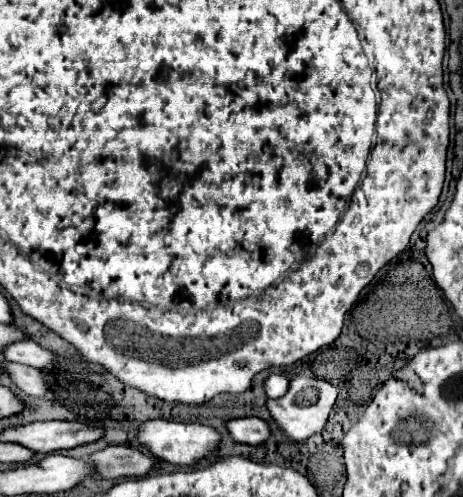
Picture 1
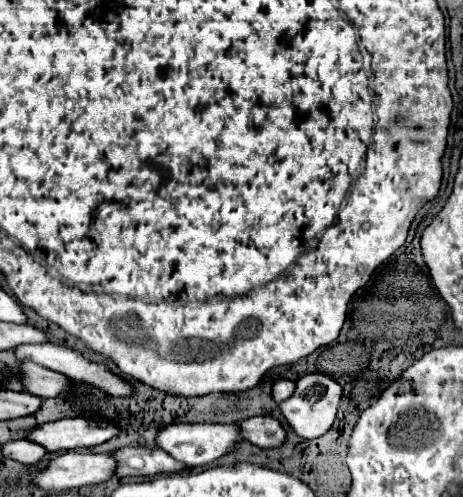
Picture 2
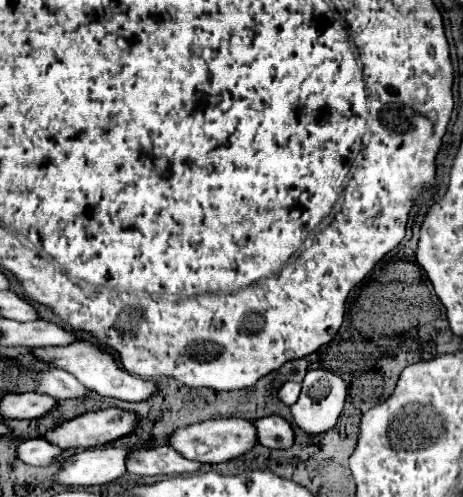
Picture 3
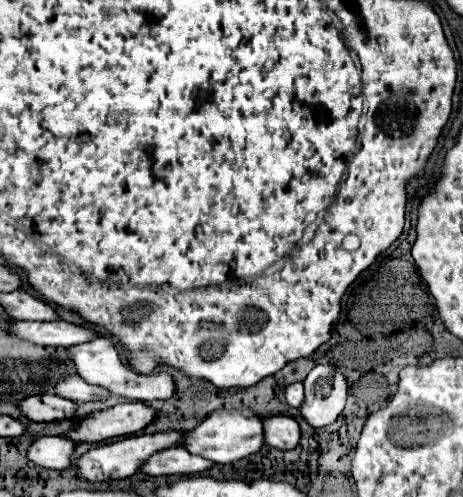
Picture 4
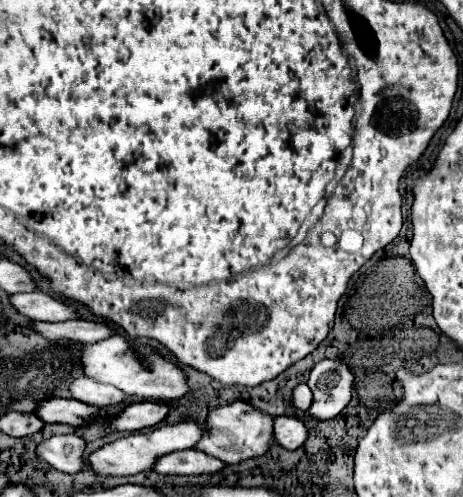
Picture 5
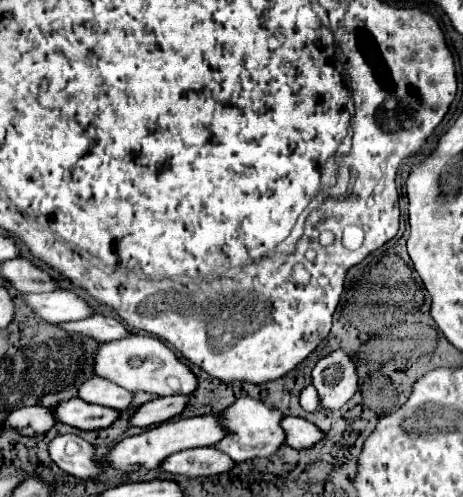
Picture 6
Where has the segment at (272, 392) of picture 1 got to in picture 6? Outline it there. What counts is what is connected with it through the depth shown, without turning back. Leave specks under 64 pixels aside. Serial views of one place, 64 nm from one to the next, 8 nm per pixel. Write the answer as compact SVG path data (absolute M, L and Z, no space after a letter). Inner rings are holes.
M306 386L306 388L302 390L302 394L300 394L300 406L302 406L306 412L318 412L318 410L322 410L316 388Z

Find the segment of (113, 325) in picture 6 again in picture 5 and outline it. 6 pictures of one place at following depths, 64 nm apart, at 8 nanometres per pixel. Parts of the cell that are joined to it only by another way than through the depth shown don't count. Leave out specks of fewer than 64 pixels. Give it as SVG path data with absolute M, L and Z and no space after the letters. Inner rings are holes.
M66 320L66 322L34 322L32 328L36 332L40 332L42 336L46 336L48 340L74 340L74 342L84 342L84 344L92 344L92 342L100 342L108 336L116 334L116 328L112 328L106 322L92 322L92 320Z

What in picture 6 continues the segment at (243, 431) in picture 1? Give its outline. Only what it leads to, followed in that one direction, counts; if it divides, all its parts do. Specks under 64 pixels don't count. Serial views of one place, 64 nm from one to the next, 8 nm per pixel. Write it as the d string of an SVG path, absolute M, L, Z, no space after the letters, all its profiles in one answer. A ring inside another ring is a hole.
M286 416L282 420L282 428L286 432L286 444L290 444L294 448L308 448L308 446L314 446L316 442L324 440L324 432L304 418Z

